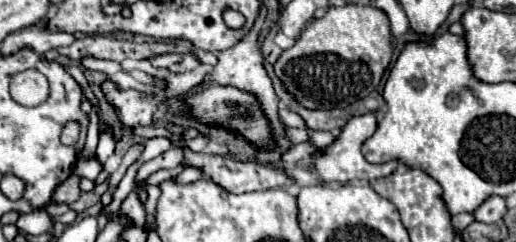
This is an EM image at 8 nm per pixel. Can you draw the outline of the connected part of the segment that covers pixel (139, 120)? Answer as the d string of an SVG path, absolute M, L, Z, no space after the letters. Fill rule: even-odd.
M113 82L103 84L105 96L109 104L113 104L119 112L119 120L125 124L125 128L133 126L151 126L153 112L157 110L159 102L163 102L163 96L157 96L155 100L143 100L139 92L135 90L119 90Z

